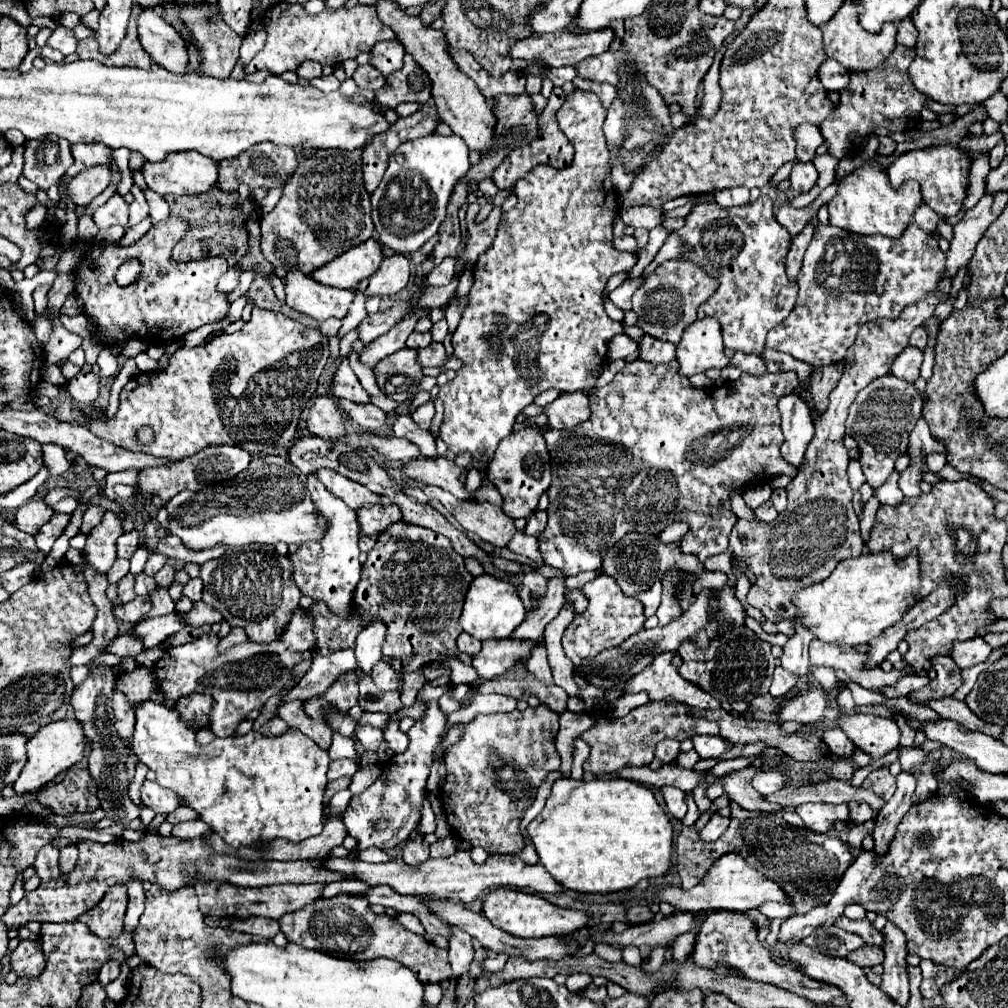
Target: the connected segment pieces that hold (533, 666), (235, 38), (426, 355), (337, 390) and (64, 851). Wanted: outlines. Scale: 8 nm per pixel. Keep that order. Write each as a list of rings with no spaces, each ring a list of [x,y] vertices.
[[[544,637],[538,641],[536,645],[536,651],[532,651],[532,657],[528,659],[528,665],[526,665],[528,673],[532,673],[536,679],[540,679],[542,683],[548,683],[552,685],[554,679],[552,679],[552,673],[550,673],[550,665],[546,661],[546,647],[544,647]]]
[[[178,3],[178,13],[180,21],[192,31],[192,43],[200,47],[200,73],[212,75],[216,79],[228,77],[238,61],[238,49],[244,39],[240,39],[240,35],[236,35],[236,31],[232,31],[232,27],[228,27],[222,21],[220,5],[212,3],[212,7],[208,7],[208,3],[198,3],[198,5]]]
[[[432,343],[428,347],[424,347],[424,351],[418,351],[418,359],[422,363],[422,367],[438,367],[444,363],[446,353],[444,353],[444,345],[442,343]]]
[[[342,359],[334,371],[334,377],[330,381],[330,389],[334,397],[344,397],[350,399],[354,403],[366,403],[368,401],[368,393],[362,389],[358,377],[354,375],[350,361]]]
[[[68,843],[66,847],[60,849],[60,871],[66,875],[74,869],[76,865],[76,859],[78,859],[78,847],[76,843]]]

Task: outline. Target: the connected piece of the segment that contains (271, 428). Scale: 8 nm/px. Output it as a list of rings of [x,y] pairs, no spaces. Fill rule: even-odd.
[[[254,307],[250,321],[238,333],[214,337],[212,341],[192,349],[180,347],[170,357],[166,371],[134,375],[120,393],[120,407],[116,417],[108,417],[106,421],[92,421],[82,409],[74,407],[74,401],[70,399],[60,401],[54,417],[70,425],[88,427],[96,437],[102,437],[128,451],[138,451],[170,461],[190,457],[208,445],[234,445],[250,451],[250,455],[286,449],[296,437],[300,413],[314,397],[318,379],[328,361],[328,353],[328,337],[320,329],[300,327],[298,321],[282,313]],[[142,425],[150,425],[154,429],[154,443],[136,443],[134,433]]]

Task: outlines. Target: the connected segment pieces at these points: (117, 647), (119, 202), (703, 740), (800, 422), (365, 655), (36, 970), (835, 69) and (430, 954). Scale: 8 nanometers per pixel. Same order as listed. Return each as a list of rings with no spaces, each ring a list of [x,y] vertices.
[[[124,627],[122,635],[118,635],[118,639],[106,651],[114,653],[118,657],[136,657],[136,655],[140,655],[144,651],[144,645],[138,639],[132,639],[130,631],[132,631],[132,627]]]
[[[112,195],[104,205],[94,211],[94,223],[98,229],[106,229],[110,225],[128,225],[128,203],[122,195]]]
[[[700,735],[700,737],[692,737],[692,743],[694,743],[694,749],[696,753],[702,757],[702,759],[724,759],[724,755],[732,749],[730,745],[726,745],[726,741],[720,737],[720,735]]]
[[[798,393],[784,395],[778,403],[778,411],[782,415],[782,433],[784,433],[784,443],[782,443],[782,457],[792,463],[794,467],[800,467],[804,461],[804,451],[808,443],[812,441],[812,419],[808,405],[800,399]]]
[[[380,619],[370,621],[364,631],[360,631],[360,641],[356,641],[356,659],[358,659],[358,667],[364,673],[370,673],[370,669],[382,659],[382,643],[384,643],[384,635],[386,635],[386,627],[384,623],[380,623]]]
[[[20,941],[20,945],[10,955],[12,971],[18,977],[34,977],[44,971],[44,953],[30,941]]]
[[[826,59],[826,63],[818,69],[818,77],[828,91],[842,91],[850,83],[850,71],[844,71],[836,59]]]
[[[342,893],[330,899],[320,897],[316,899],[316,903],[308,903],[308,907],[302,907],[300,911],[284,915],[280,919],[280,931],[286,935],[288,941],[304,949],[314,949],[340,959],[350,961],[372,961],[378,957],[396,959],[408,969],[412,969],[422,983],[430,981],[446,983],[452,977],[446,949],[440,949],[434,943],[426,941],[424,937],[404,929],[396,917],[390,917],[386,913],[382,915],[372,913],[370,903],[364,895]]]

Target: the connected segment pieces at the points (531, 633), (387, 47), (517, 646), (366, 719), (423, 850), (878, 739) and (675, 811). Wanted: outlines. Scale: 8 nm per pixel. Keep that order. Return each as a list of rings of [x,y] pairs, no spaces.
[[[550,577],[546,593],[534,601],[524,623],[514,631],[518,639],[538,641],[544,633],[544,627],[558,615],[564,603],[564,577]]]
[[[398,39],[376,43],[376,47],[372,49],[372,61],[370,63],[386,77],[386,75],[390,75],[402,67],[404,53],[406,53],[404,45]]]
[[[486,639],[480,653],[472,657],[472,667],[482,679],[494,679],[508,673],[518,661],[530,657],[534,643],[518,639]]]
[[[362,713],[358,719],[360,725],[372,725],[372,727],[382,727],[388,721],[388,713]]]
[[[418,829],[412,831],[410,839],[406,841],[404,849],[402,849],[402,859],[404,863],[408,863],[410,867],[418,867],[424,859],[428,859],[428,843],[422,841],[422,837],[418,835]]]
[[[840,715],[838,725],[852,743],[858,745],[858,749],[870,753],[872,757],[892,751],[900,741],[900,729],[892,719],[876,715]]]
[[[664,787],[662,793],[664,793],[664,801],[666,801],[666,807],[668,807],[670,815],[676,817],[678,821],[682,821],[682,817],[686,815],[684,791],[680,791],[680,789],[676,789],[676,787]]]

